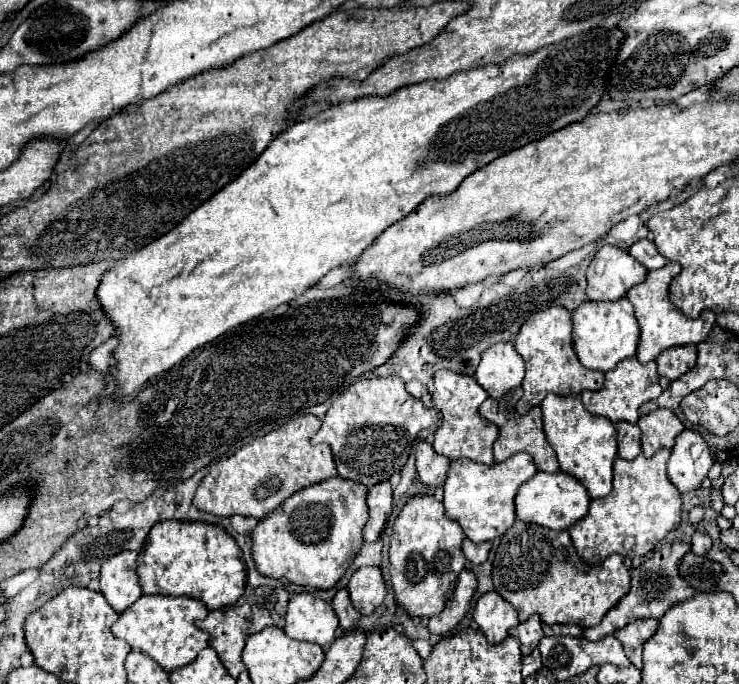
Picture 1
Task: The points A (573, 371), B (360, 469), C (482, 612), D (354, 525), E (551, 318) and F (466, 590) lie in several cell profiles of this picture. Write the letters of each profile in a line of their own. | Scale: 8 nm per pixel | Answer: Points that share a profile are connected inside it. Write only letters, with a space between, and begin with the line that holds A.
A E
B
C
D
F

